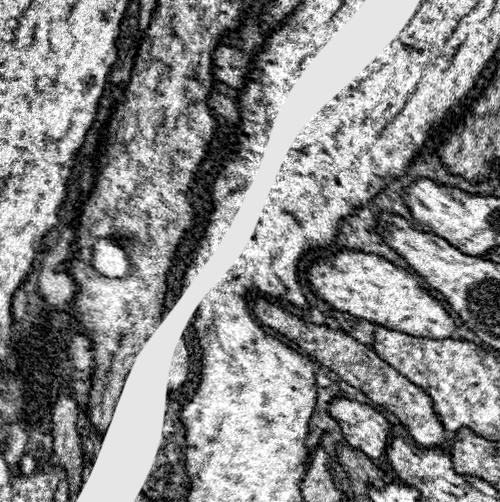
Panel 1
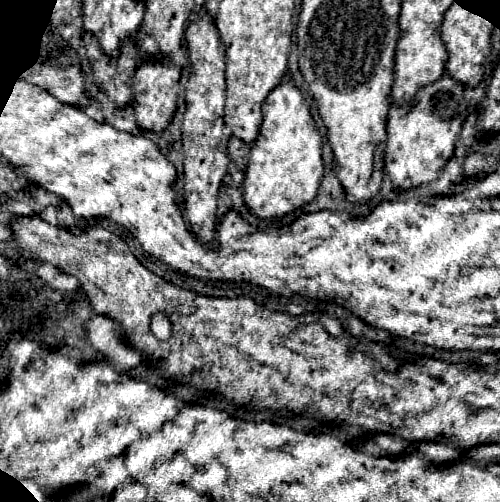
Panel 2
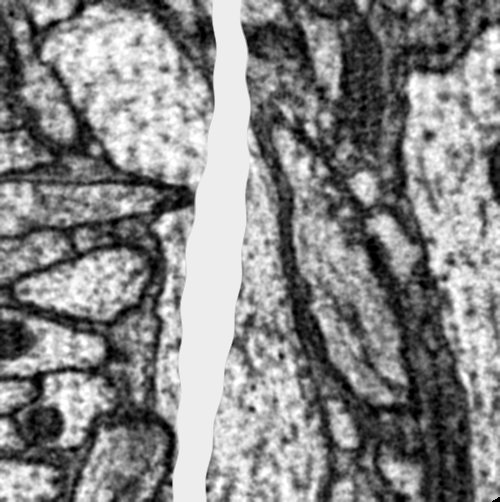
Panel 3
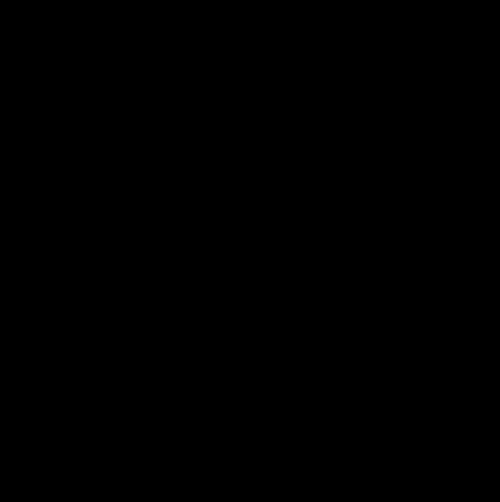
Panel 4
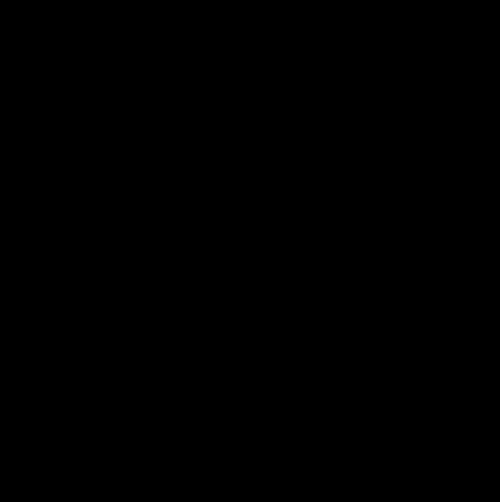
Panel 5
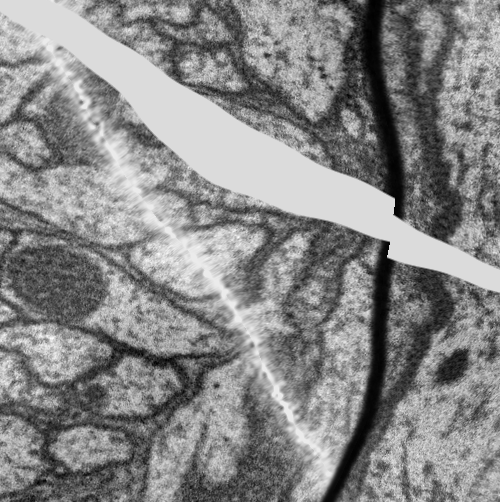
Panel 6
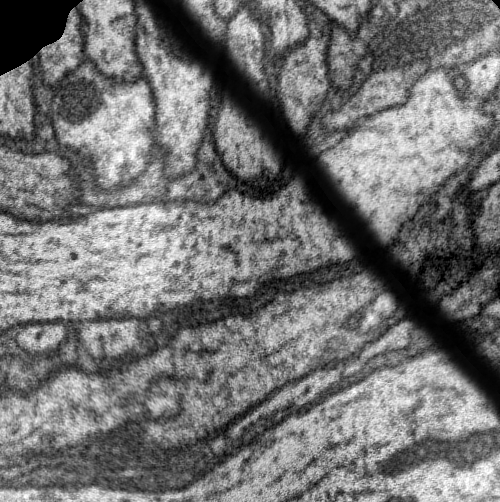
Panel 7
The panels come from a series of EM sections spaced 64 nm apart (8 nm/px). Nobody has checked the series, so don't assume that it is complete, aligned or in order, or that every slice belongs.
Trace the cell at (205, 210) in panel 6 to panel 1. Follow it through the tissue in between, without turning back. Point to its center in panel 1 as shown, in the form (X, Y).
(362, 330)

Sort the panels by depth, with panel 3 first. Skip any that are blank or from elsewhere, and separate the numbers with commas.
3, 7, 1, 2, 6

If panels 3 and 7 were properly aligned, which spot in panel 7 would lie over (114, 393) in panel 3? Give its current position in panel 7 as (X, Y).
(133, 164)

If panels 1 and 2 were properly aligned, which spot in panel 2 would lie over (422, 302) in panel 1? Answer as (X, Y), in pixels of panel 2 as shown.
(300, 114)

